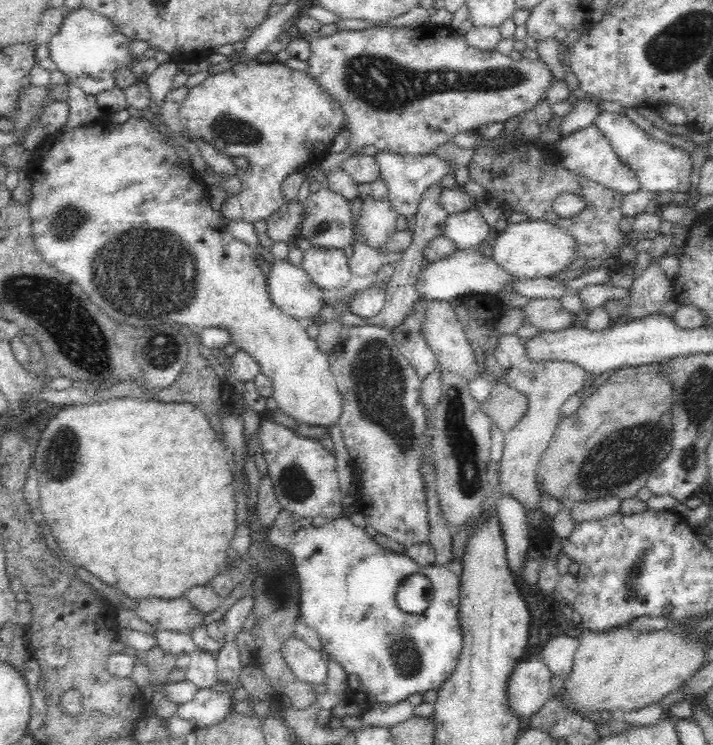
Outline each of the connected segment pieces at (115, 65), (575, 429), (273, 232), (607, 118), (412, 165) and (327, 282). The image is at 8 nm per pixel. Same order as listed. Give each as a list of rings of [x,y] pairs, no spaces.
[[[79,6],[64,18],[60,30],[51,36],[48,42],[49,58],[53,68],[57,68],[68,77],[68,85],[74,85],[86,94],[95,96],[99,92],[116,88],[113,75],[118,68],[128,68],[133,60],[142,59],[129,54],[130,41],[117,31],[108,18]]]
[[[661,364],[622,367],[611,372],[572,416],[560,420],[536,468],[536,485],[540,494],[550,493],[558,501],[572,499],[574,502],[594,500],[604,495],[614,495],[620,500],[636,496],[654,467],[672,448],[672,404],[673,388],[661,373]]]
[[[297,199],[282,204],[270,216],[268,236],[276,242],[290,242],[299,232],[302,212],[303,203]]]
[[[603,111],[598,113],[593,122],[598,130],[602,131],[602,135],[610,141],[620,162],[634,171],[638,177],[640,189],[654,194],[660,194],[666,190],[686,194],[690,190],[690,174],[692,174],[693,169],[689,152],[650,137],[624,112]]]
[[[379,151],[374,157],[378,161],[380,169],[380,178],[387,184],[387,197],[392,206],[399,213],[399,216],[410,218],[417,213],[424,191],[434,183],[438,183],[446,174],[453,173],[450,163],[444,158],[432,153],[429,155],[399,155]]]
[[[308,246],[300,265],[320,289],[339,291],[351,280],[348,260],[343,249]]]

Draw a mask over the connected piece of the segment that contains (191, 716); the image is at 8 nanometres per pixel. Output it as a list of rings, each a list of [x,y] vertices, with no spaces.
[[[198,689],[190,702],[179,704],[177,715],[194,723],[195,729],[214,726],[222,722],[233,710],[235,699],[232,692]]]

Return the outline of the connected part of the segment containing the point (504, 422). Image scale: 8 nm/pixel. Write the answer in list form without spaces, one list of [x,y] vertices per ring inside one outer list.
[[[504,381],[492,382],[491,393],[484,402],[479,402],[481,410],[500,428],[501,432],[512,430],[523,420],[529,403],[526,395],[510,387]]]

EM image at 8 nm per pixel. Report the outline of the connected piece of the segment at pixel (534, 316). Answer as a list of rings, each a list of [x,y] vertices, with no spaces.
[[[532,299],[522,310],[526,317],[524,324],[535,326],[541,333],[570,328],[577,318],[577,314],[567,312],[558,299]]]

